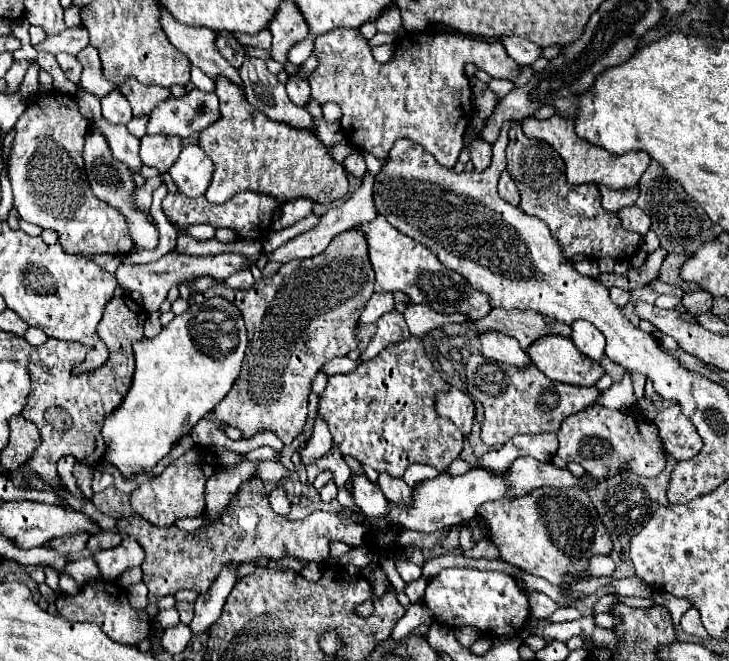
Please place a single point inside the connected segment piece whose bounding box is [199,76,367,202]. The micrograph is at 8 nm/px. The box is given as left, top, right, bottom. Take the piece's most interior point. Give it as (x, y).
(250, 151)

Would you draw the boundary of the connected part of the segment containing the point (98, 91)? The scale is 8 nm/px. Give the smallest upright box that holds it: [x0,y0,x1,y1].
[77,46,113,98]

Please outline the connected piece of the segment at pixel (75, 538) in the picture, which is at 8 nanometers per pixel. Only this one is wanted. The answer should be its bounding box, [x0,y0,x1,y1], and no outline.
[49,532,89,554]

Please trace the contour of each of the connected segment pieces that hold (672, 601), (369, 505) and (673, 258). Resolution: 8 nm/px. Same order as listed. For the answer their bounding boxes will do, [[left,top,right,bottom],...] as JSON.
[[652,592,692,627],[351,474,387,518],[659,254,699,294]]

